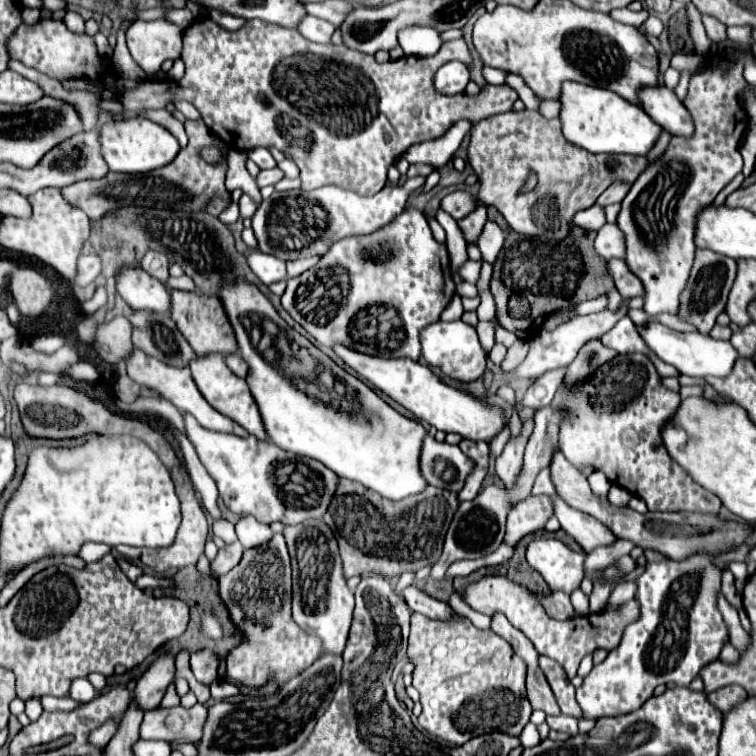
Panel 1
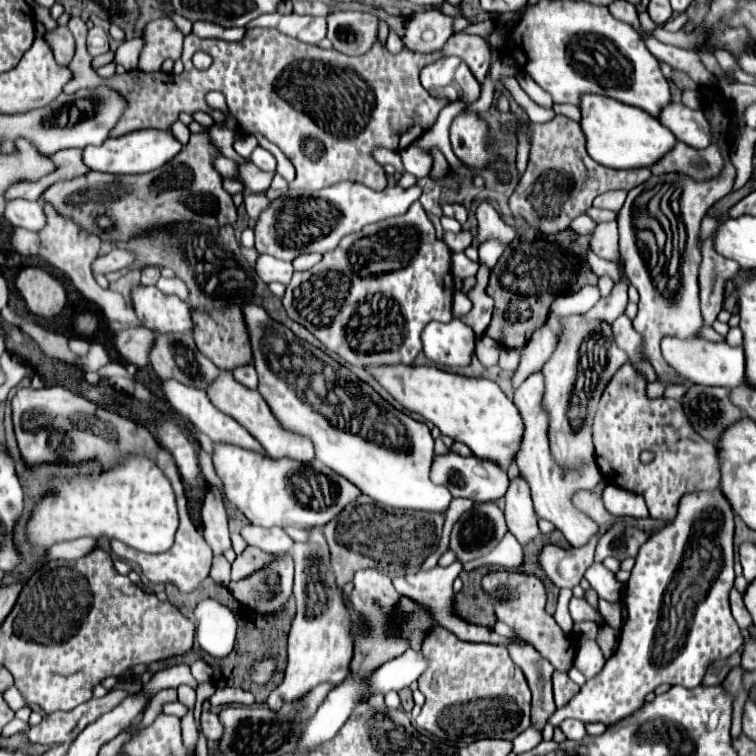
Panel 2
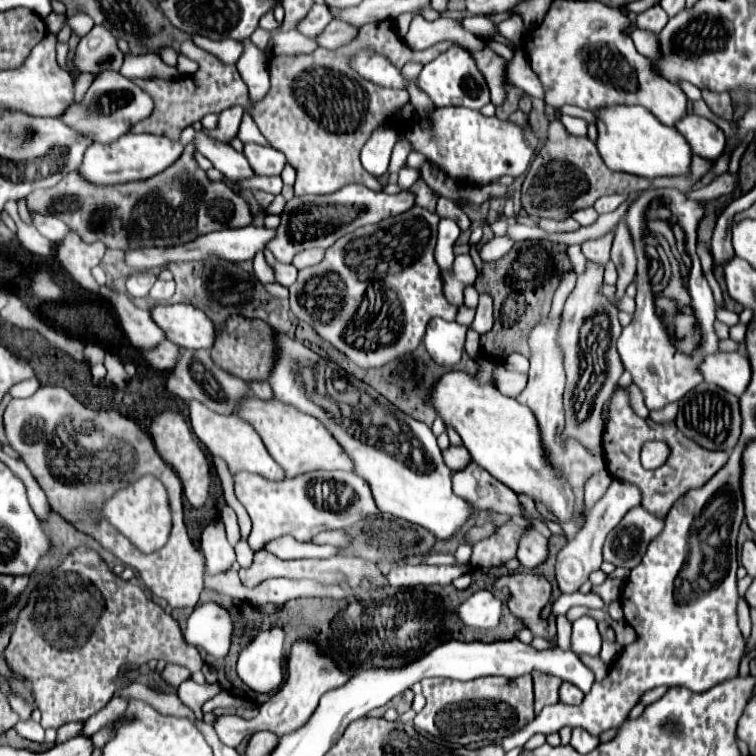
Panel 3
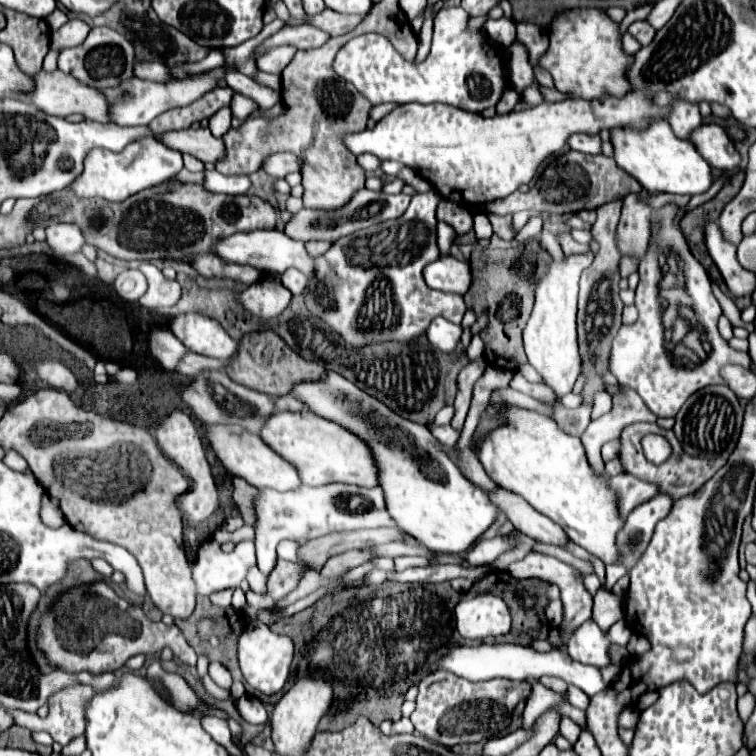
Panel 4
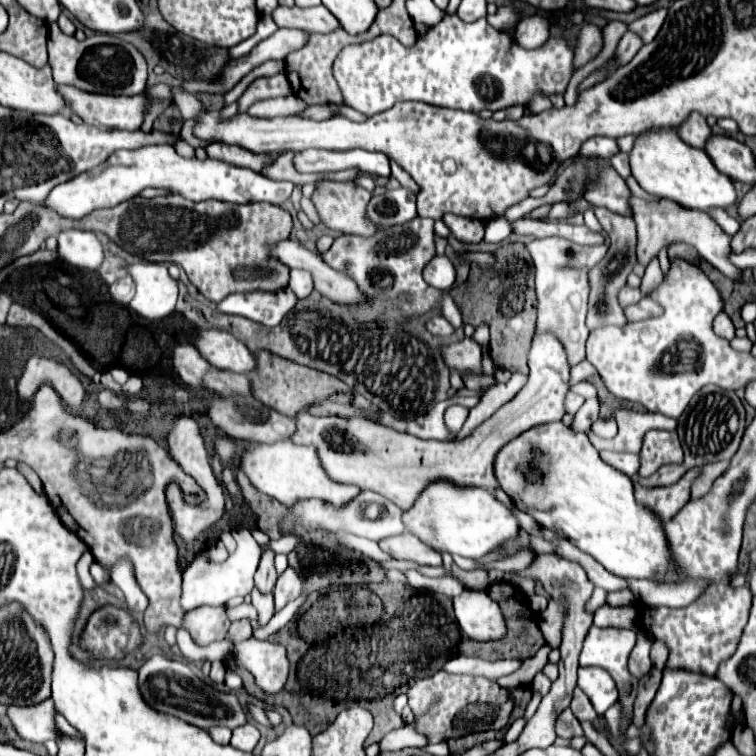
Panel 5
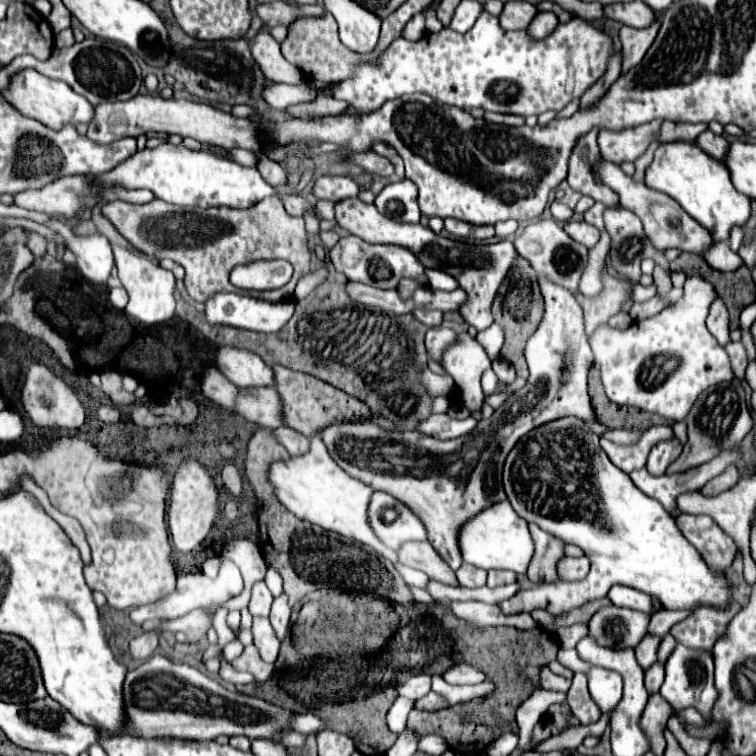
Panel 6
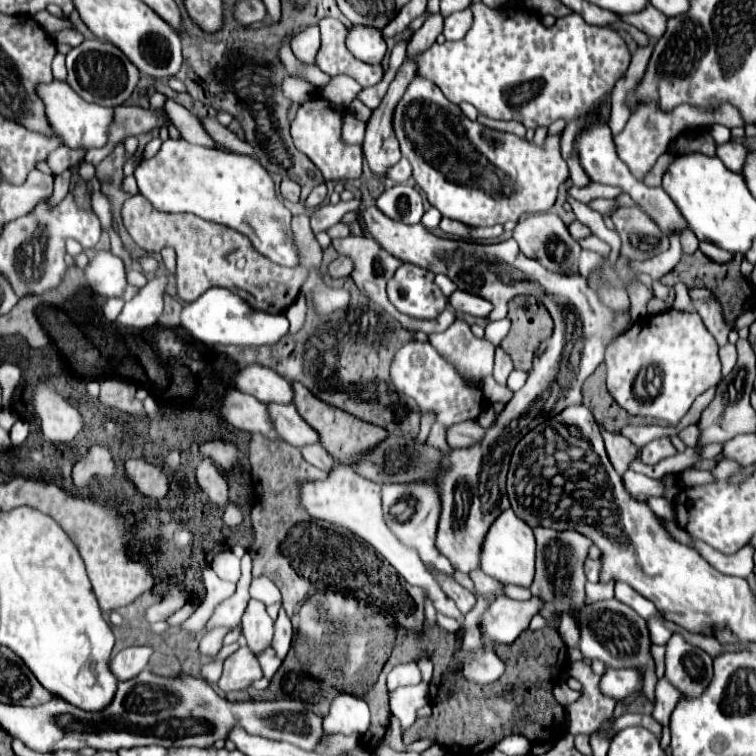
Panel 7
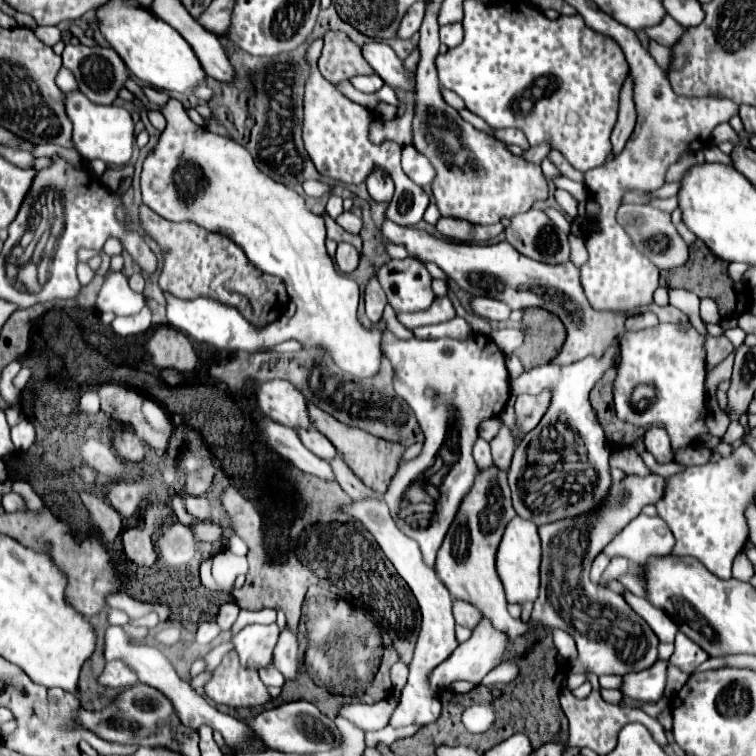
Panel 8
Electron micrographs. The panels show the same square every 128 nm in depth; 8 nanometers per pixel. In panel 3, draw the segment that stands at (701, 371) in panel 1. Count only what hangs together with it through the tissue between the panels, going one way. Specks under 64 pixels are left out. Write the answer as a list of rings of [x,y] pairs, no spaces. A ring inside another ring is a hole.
[[[720,352],[712,354],[700,366],[704,380],[710,384],[718,384],[726,392],[734,396],[742,396],[752,380],[750,362],[738,352]]]

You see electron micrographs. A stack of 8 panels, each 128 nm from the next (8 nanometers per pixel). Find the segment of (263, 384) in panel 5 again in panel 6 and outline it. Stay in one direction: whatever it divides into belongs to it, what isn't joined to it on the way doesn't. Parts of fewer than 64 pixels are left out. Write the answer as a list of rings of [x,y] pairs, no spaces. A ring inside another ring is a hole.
[[[274,366],[274,374],[276,374],[276,390],[282,396],[284,402],[284,420],[290,428],[298,430],[300,434],[314,438],[320,434],[320,428],[328,428],[330,424],[338,424],[338,422],[370,422],[372,420],[372,412],[368,410],[368,406],[364,402],[360,402],[354,396],[344,394],[338,388],[332,388],[330,384],[302,374],[302,372],[294,372],[288,370],[284,366]]]

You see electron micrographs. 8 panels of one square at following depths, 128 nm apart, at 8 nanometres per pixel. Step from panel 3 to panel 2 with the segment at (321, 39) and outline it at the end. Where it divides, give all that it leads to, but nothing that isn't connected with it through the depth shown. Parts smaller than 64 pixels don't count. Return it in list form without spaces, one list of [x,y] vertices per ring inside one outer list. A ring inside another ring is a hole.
[[[336,12],[328,16],[328,40],[348,56],[364,54],[378,36],[378,18],[366,12]]]

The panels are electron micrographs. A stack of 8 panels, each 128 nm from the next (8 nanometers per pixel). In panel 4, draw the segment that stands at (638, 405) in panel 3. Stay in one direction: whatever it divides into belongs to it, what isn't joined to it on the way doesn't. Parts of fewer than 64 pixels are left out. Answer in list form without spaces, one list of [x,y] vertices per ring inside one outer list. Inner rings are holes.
[[[624,388],[620,394],[612,396],[614,408],[612,412],[592,420],[582,434],[582,444],[586,448],[588,460],[592,460],[592,468],[604,474],[604,462],[600,458],[602,444],[620,438],[622,430],[634,422],[656,422],[656,416],[646,408],[642,398],[634,392]]]

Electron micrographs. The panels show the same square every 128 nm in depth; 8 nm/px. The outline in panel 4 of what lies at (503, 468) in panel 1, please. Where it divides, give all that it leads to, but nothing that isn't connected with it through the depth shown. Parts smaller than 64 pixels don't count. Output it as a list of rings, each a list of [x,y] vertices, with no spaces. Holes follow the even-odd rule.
[[[530,552],[526,554],[520,562],[514,562],[508,566],[508,572],[512,574],[512,578],[516,580],[532,580],[538,578],[546,584],[554,584],[560,588],[560,600],[562,600],[562,610],[564,610],[564,618],[562,618],[562,646],[566,648],[570,634],[574,634],[574,628],[578,628],[578,624],[584,624],[586,620],[592,618],[592,594],[586,590],[584,586],[584,574],[574,568],[572,564],[566,564],[558,558],[546,556],[546,554],[538,554],[538,552]]]

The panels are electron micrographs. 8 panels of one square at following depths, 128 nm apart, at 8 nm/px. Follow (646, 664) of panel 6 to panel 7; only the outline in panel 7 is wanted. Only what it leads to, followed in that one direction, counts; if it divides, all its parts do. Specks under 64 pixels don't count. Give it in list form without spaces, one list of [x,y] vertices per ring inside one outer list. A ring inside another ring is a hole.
[[[656,614],[656,616],[652,616],[648,620],[648,628],[650,628],[650,636],[652,636],[654,644],[666,644],[670,640],[670,636],[672,636],[672,630],[666,628],[664,618],[660,614]]]

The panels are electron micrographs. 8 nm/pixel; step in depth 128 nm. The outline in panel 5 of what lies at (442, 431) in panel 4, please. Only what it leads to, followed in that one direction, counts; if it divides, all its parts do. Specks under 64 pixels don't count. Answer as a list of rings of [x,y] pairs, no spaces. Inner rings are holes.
[[[512,374],[512,378],[506,382],[506,384],[496,384],[492,386],[480,400],[478,406],[474,406],[468,414],[468,420],[464,422],[460,434],[456,438],[464,438],[468,436],[478,424],[482,424],[486,418],[490,418],[502,404],[506,404],[508,400],[512,400],[518,390],[526,384],[526,376],[522,374]]]

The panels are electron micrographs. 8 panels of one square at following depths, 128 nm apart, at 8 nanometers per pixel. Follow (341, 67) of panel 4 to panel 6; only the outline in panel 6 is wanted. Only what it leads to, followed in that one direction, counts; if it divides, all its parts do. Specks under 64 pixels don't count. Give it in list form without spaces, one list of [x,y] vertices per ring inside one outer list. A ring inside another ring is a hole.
[[[482,10],[472,30],[466,34],[456,34],[450,28],[444,28],[438,34],[424,34],[420,40],[410,42],[404,38],[394,40],[388,50],[382,54],[378,64],[362,64],[356,68],[354,76],[344,80],[336,90],[334,98],[350,102],[350,106],[362,112],[374,112],[386,100],[412,94],[426,92],[436,102],[458,106],[462,110],[482,108],[500,114],[516,114],[516,116],[540,116],[548,110],[560,112],[574,98],[580,98],[598,78],[606,72],[610,58],[616,54],[612,38],[590,22],[574,16],[566,24],[558,24],[552,34],[542,40],[536,40],[528,34],[528,30],[502,30],[500,20],[490,12]]]

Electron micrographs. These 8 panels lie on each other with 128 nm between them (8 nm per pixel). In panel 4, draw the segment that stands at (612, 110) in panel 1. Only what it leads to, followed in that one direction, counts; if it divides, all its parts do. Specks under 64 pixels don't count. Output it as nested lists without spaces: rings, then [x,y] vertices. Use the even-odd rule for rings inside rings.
[[[658,120],[646,130],[616,128],[612,130],[612,144],[618,166],[634,176],[648,192],[696,196],[704,194],[714,184],[712,166],[698,154],[690,140],[676,138],[666,120]]]

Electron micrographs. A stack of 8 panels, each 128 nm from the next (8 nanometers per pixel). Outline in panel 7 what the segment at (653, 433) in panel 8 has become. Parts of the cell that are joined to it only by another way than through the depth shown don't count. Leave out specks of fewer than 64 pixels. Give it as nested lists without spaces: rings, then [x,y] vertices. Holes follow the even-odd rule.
[[[658,438],[658,440],[652,440],[650,444],[646,444],[640,452],[640,460],[644,464],[658,464],[660,460],[668,458],[668,456],[674,456],[676,454],[676,448],[672,446],[670,438]]]

